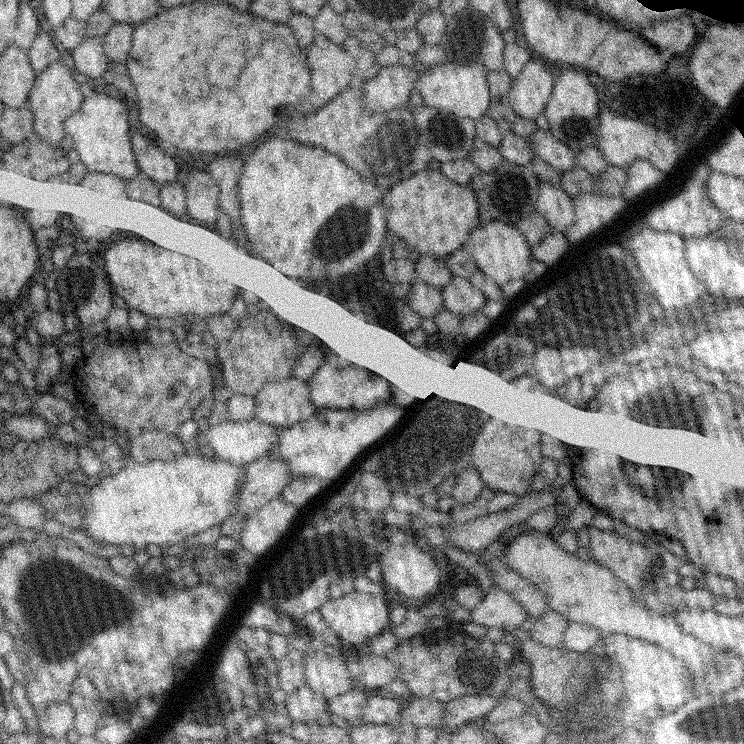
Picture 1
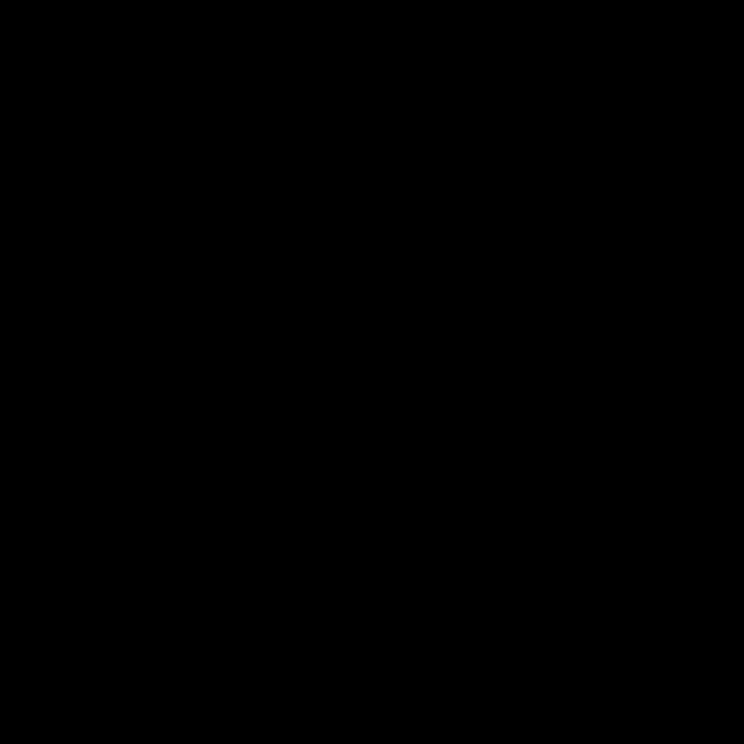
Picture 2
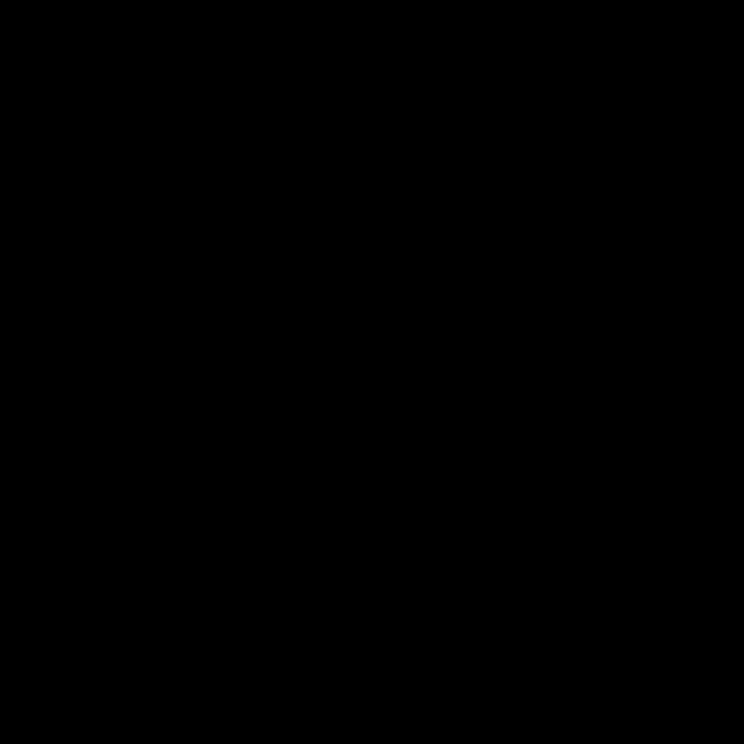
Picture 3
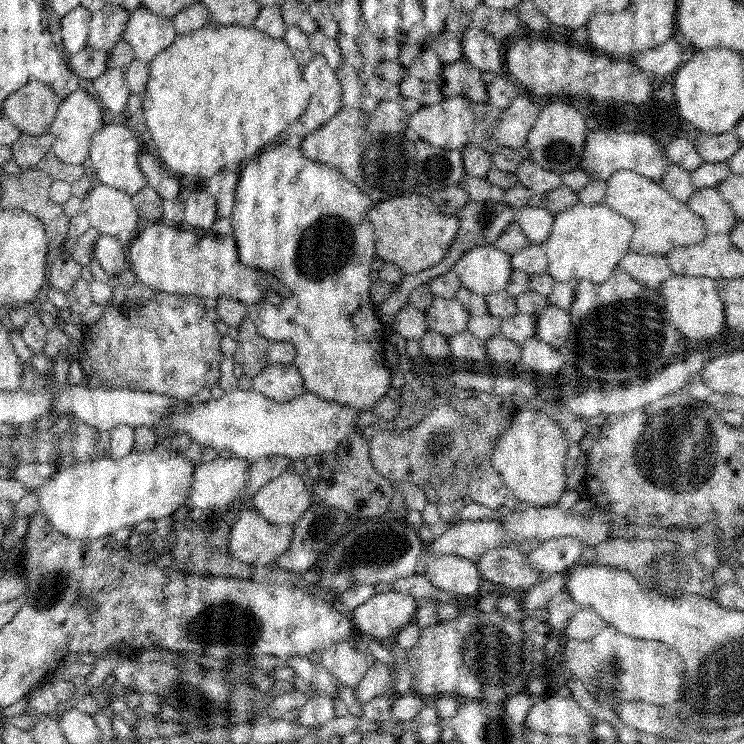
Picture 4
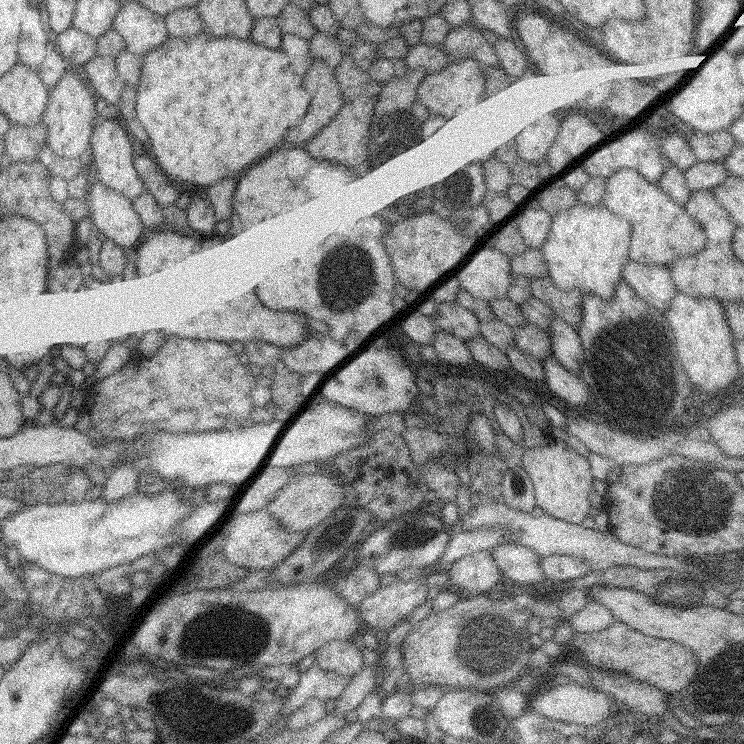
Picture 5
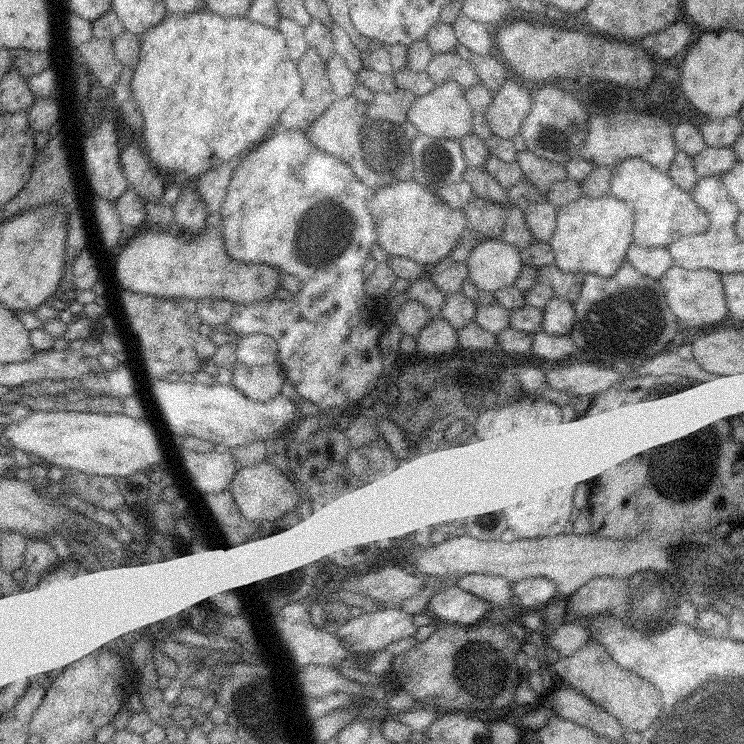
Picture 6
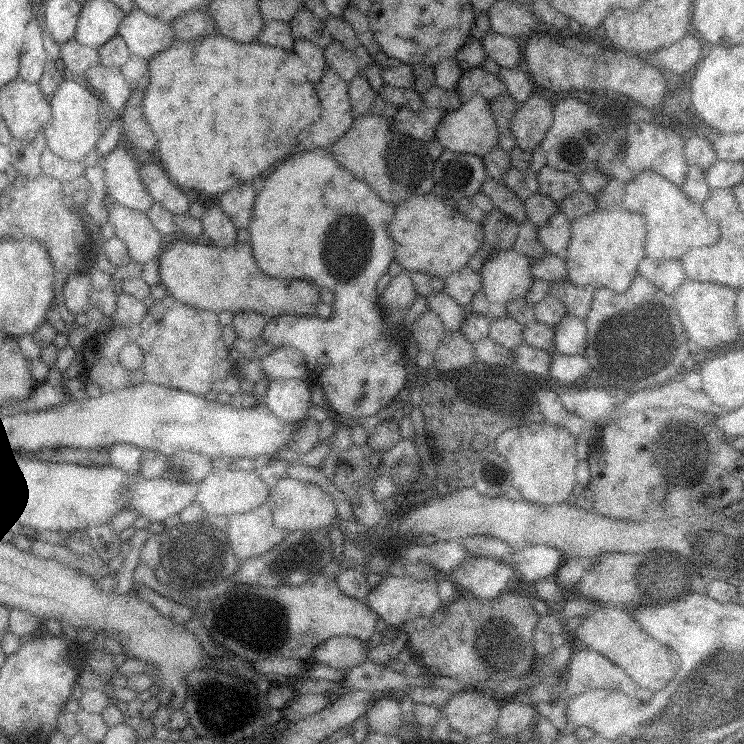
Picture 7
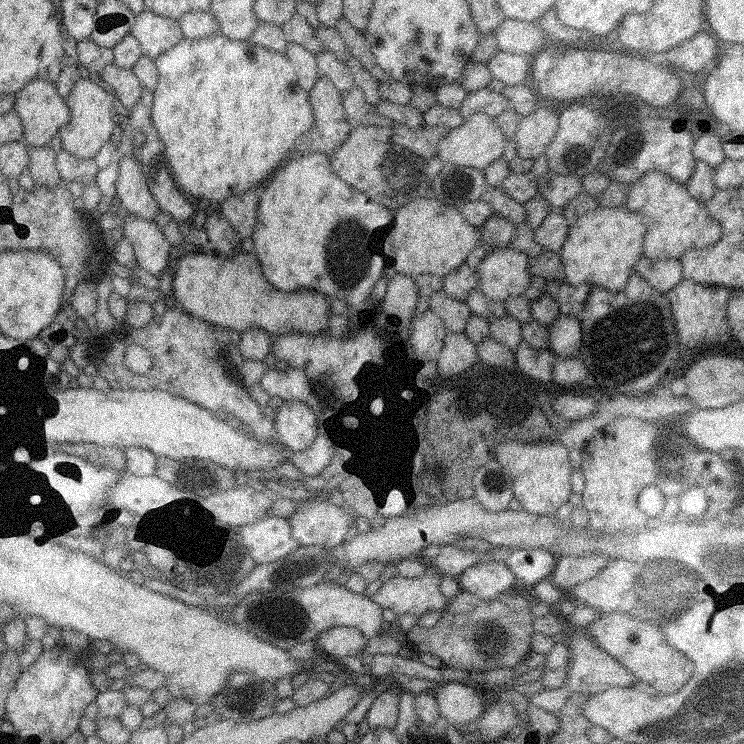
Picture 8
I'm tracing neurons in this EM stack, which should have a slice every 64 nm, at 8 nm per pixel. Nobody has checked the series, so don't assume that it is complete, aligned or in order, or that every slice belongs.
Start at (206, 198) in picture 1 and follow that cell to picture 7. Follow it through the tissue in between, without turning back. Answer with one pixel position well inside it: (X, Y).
(218, 229)

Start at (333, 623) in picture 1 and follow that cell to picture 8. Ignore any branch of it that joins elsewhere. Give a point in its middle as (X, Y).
(417, 596)

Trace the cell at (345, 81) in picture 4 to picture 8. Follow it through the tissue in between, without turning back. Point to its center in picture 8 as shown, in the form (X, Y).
(360, 111)

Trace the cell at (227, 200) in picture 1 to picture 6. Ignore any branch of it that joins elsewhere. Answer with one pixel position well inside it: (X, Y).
(212, 186)

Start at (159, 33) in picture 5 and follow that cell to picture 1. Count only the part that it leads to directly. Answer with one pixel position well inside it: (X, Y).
(130, 5)

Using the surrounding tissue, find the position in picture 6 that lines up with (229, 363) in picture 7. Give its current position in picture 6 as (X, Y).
(196, 351)

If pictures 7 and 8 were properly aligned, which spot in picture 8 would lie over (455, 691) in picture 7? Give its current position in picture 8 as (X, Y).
(446, 680)

